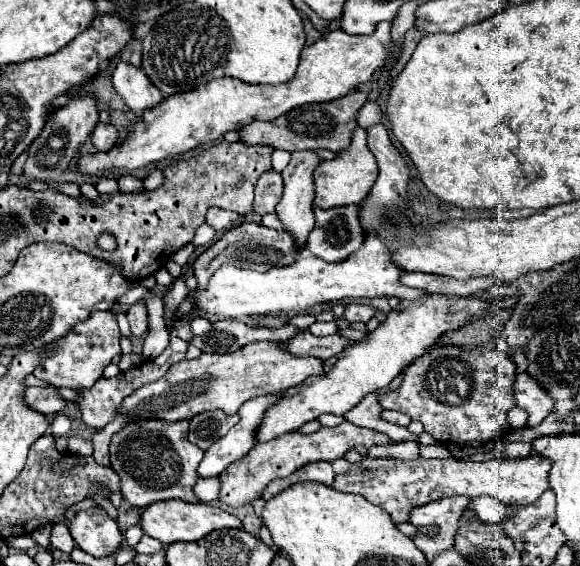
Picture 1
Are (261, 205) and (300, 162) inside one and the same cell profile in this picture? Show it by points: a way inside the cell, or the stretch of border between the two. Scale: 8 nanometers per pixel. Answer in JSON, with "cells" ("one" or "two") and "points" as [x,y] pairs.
{"cells":"two","points":[[274,213],[277,204],[280,202],[280,199],[282,198],[282,193],[284,190],[282,173]]}

